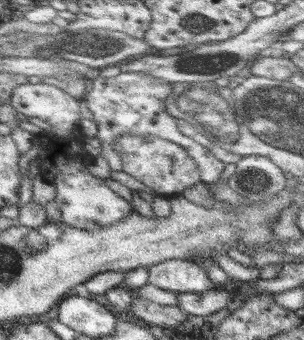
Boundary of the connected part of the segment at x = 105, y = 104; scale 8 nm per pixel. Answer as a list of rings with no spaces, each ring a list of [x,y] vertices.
[[[119,74],[113,78],[95,78],[91,90],[87,94],[87,108],[92,114],[92,121],[96,124],[95,138],[99,140],[102,156],[111,170],[122,170],[117,152],[111,149],[111,142],[121,136],[159,136],[185,149],[185,152],[195,161],[199,169],[200,181],[213,184],[220,177],[225,164],[218,160],[207,148],[197,144],[192,138],[183,136],[177,128],[177,119],[163,112],[161,100],[169,94],[169,84],[157,84],[153,78],[139,76],[139,74]]]

